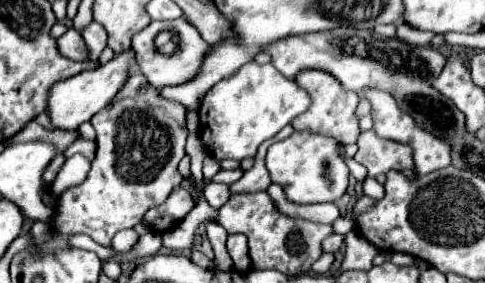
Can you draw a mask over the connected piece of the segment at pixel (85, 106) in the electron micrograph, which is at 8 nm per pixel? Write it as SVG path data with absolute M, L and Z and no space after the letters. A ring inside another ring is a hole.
M128 48L128 52L116 54L108 64L102 64L94 70L80 72L68 80L54 84L50 90L48 108L46 108L52 118L52 124L60 130L76 130L82 122L88 122L96 112L112 104L116 92L126 84L132 64L134 64L134 50Z

